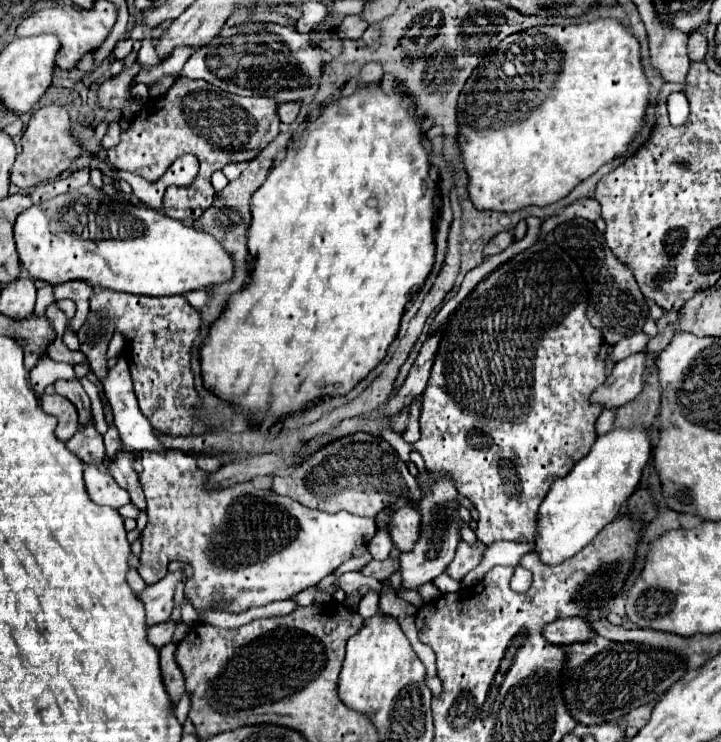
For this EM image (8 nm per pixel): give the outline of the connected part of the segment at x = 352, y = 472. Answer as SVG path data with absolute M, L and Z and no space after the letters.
M354 432L342 436L308 460L296 466L296 472L290 476L274 476L272 490L280 496L290 496L300 504L324 512L348 510L356 516L374 518L382 508L396 502L396 498L406 498L408 502L420 502L420 484L408 472L408 466L398 458L396 450L382 438L376 438L366 432Z

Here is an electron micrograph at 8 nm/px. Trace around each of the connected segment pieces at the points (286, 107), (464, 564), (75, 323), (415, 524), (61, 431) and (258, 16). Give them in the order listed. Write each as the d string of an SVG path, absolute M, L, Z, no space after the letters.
M288 102L288 104L282 104L278 112L280 112L280 120L284 124L292 124L300 112L300 106L298 106L298 102Z
M460 542L460 548L456 548L456 556L452 560L452 564L448 564L448 568L444 570L450 578L462 582L462 578L480 564L482 560L482 552L484 552L484 544L482 542L476 542L474 546L466 544L466 542Z
M68 282L68 284L58 284L54 286L54 298L56 300L74 300L76 302L76 314L72 318L72 328L80 328L86 320L88 314L88 298L90 298L92 288L88 288L88 284L84 282Z
M404 506L392 514L390 536L400 552L410 552L420 534L420 512L412 506Z
M44 394L40 398L40 404L42 404L42 410L46 414L58 418L56 438L60 442L68 442L74 436L74 432L78 430L78 414L76 414L74 404L70 404L70 400L66 400L60 394L54 394L54 396Z
M260 8L260 12L234 12L224 26L238 26L244 22L274 22L282 26L296 24L302 10L296 8Z

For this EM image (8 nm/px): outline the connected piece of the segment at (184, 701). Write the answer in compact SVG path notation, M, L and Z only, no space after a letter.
M184 692L182 697L180 698L178 704L175 707L175 716L180 721L181 725L184 725L188 712L190 710L190 694Z

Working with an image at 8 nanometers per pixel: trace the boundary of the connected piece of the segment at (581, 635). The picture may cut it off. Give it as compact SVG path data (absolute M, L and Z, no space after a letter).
M560 618L544 626L544 638L550 644L572 644L592 636L594 632L582 618Z

